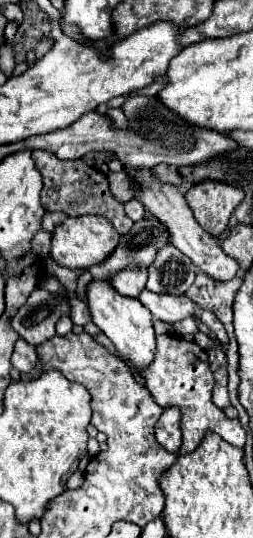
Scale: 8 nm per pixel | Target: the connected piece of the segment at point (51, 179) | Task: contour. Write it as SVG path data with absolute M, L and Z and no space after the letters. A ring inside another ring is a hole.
M33 151L31 153L37 169L43 175L43 191L41 191L41 203L47 211L63 211L69 217L81 217L81 215L103 215L111 221L111 225L117 229L119 235L127 233L133 225L133 221L127 217L123 203L117 203L117 199L111 195L111 189L107 187L107 177L85 163L83 159L73 161L61 161L51 155L51 151Z

